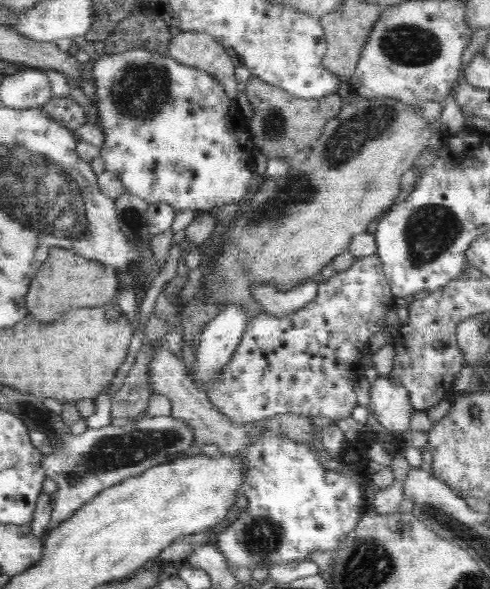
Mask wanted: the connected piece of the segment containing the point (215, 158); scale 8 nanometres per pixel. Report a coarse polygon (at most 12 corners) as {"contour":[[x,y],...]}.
{"contour":[[93,60],[100,156],[129,195],[210,211],[253,147],[209,73]]}

